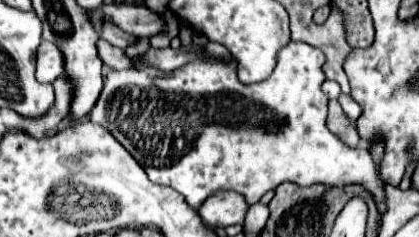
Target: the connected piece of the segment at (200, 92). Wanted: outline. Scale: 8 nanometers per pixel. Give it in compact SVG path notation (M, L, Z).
M289 42L279 52L279 62L271 76L251 86L239 82L235 62L219 62L211 58L199 58L171 74L135 66L117 72L111 70L89 120L109 128L109 132L113 132L113 136L145 168L151 182L171 186L183 194L187 204L195 210L201 206L201 200L215 190L235 190L245 196L247 204L255 204L265 192L275 190L281 182L293 182L301 188L313 184L339 188L361 184L373 194L377 210L387 210L383 182L377 176L369 150L345 146L325 124L327 96L321 92L325 80L325 74L321 72L323 62L325 56L321 56L317 48L305 42Z

